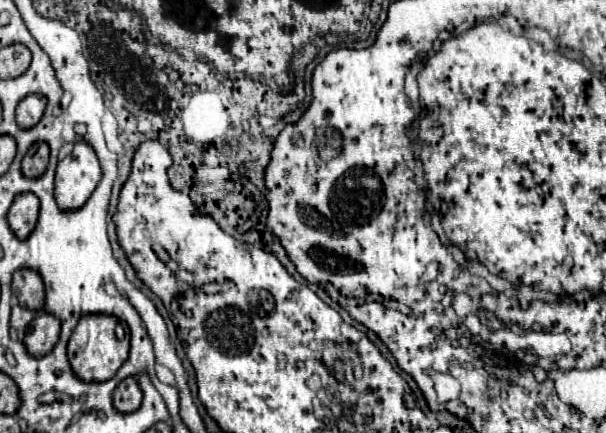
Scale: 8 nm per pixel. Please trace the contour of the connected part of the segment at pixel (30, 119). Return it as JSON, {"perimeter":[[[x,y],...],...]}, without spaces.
{"perimeter":[[[28,95],[26,99],[22,99],[16,107],[18,127],[24,127],[24,129],[34,127],[42,119],[44,109],[46,109],[46,99],[42,95]]]}

